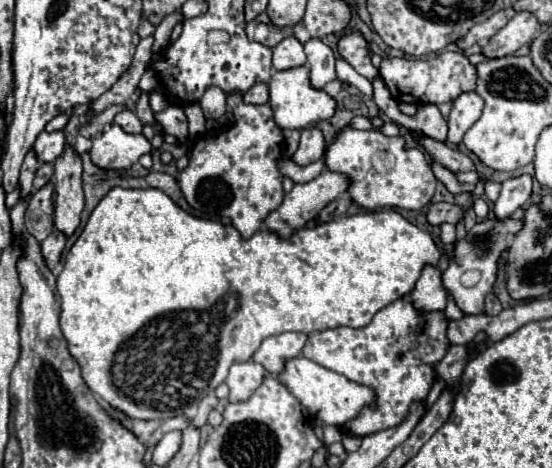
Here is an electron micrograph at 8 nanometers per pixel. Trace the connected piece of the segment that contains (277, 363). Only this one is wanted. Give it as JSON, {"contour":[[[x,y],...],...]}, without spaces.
{"contour":[[[280,333],[280,335],[268,337],[252,355],[252,361],[260,363],[268,373],[280,375],[286,361],[302,353],[306,339],[308,339],[306,333]]]}

